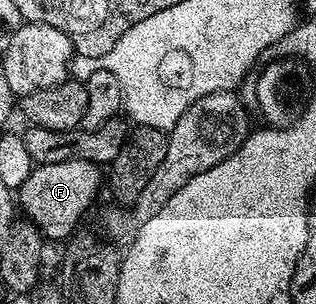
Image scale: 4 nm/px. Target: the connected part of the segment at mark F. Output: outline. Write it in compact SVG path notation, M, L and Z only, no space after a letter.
M70 160L39 164L31 167L28 178L16 190L16 204L24 211L25 219L38 227L47 241L65 242L79 231L82 215L98 196L98 187L104 184L104 172L92 161Z

